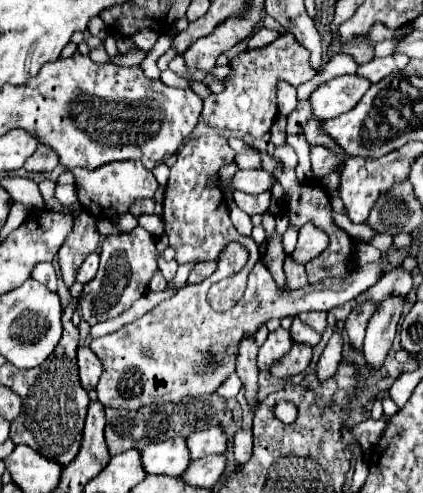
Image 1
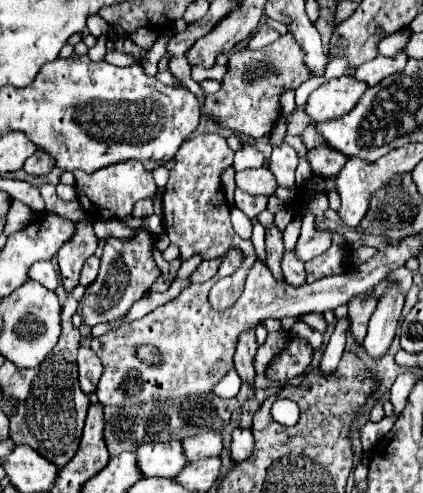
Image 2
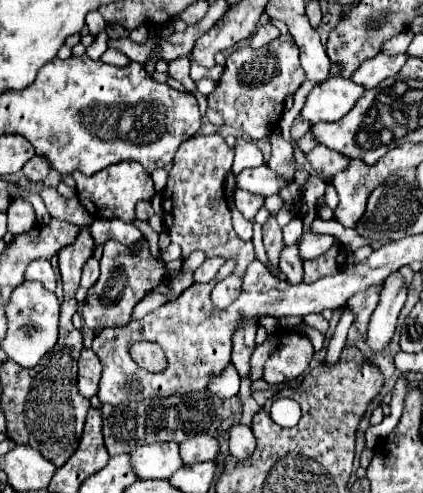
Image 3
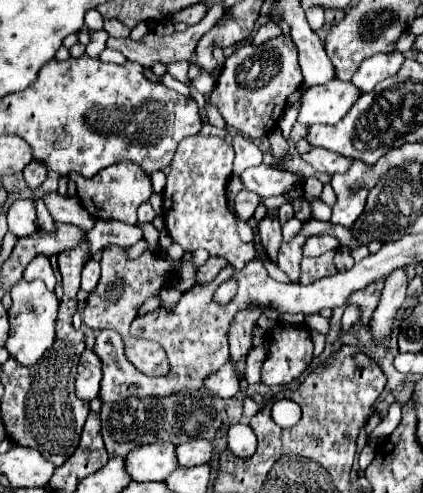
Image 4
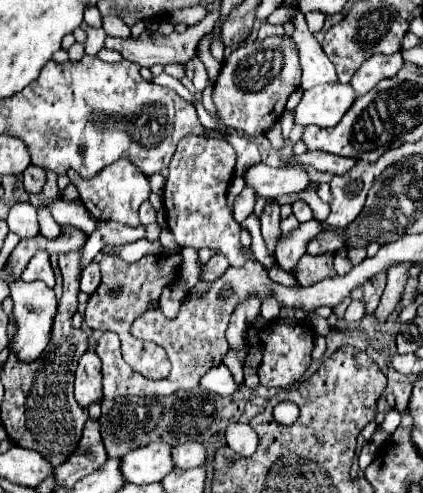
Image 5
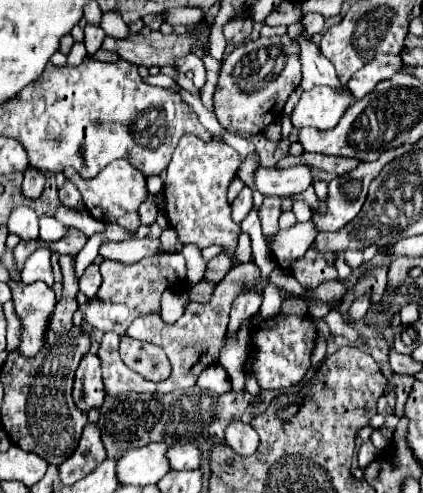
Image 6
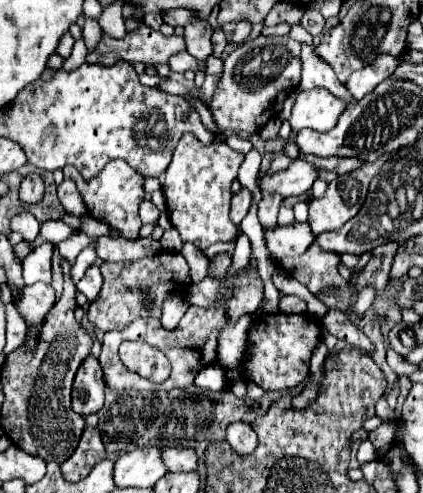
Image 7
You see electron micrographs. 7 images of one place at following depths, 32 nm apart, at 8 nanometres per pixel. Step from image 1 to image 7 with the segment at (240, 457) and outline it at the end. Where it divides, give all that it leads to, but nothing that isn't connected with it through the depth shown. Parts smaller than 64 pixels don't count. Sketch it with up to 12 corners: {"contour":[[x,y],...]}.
{"contour":[[246,422],[226,430],[230,446],[248,456],[258,444],[256,432]]}

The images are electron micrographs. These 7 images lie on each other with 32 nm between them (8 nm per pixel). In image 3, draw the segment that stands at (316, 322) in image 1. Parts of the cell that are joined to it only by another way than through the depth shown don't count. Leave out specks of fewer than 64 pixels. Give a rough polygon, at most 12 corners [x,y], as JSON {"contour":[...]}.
{"contour":[[322,314],[304,316],[304,324],[322,334],[328,330],[328,320]]}

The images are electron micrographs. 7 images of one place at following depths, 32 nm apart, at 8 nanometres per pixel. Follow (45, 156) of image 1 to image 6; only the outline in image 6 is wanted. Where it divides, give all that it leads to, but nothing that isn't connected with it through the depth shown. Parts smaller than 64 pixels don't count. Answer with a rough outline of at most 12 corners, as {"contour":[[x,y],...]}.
{"contour":[[28,170],[22,182],[22,196],[38,200],[46,178],[38,170]]}

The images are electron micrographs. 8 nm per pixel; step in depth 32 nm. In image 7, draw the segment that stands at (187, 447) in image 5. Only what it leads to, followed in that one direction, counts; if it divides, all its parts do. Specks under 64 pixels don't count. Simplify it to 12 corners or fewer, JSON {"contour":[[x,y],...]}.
{"contour":[[162,448],[168,472],[194,472],[190,448]]}

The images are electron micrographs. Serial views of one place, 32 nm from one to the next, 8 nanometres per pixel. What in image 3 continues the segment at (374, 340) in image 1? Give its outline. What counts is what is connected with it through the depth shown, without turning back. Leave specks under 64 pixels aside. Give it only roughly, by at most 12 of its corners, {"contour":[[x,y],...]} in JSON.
{"contour":[[398,272],[384,280],[378,308],[368,326],[368,346],[388,346],[406,302],[406,282]]}

